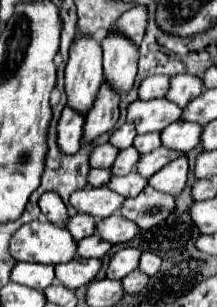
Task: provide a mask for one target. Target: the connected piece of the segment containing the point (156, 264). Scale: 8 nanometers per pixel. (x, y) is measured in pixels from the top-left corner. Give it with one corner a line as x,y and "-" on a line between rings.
142,252
142,258
140,258
140,264
138,264
138,270
142,270
146,276
154,276
160,268
160,258
152,252

